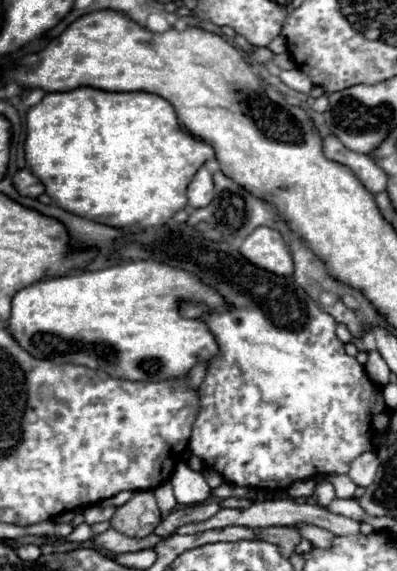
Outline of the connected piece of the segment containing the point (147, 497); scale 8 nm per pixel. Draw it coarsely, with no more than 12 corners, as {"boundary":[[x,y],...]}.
{"boundary":[[152,490],[138,492],[110,518],[114,530],[144,538],[160,524]]}

